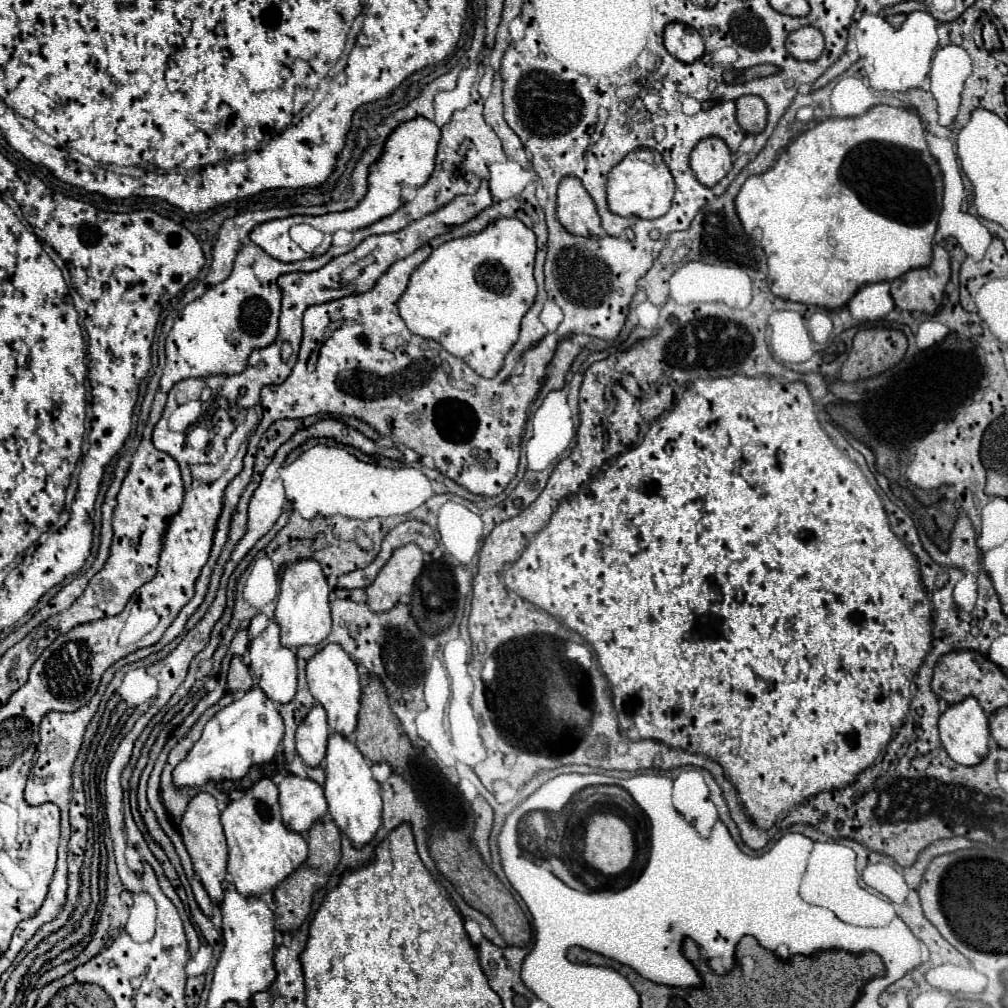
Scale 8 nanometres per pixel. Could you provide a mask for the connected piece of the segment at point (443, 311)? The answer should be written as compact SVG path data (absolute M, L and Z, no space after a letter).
M499 217L495 219L495 223L491 223L491 227L485 227L477 235L451 239L439 245L411 273L409 285L399 297L399 313L403 321L407 323L411 333L437 341L451 355L465 359L479 375L493 377L501 369L505 355L517 341L521 317L533 305L537 293L533 279L535 249L533 231L515 217Z

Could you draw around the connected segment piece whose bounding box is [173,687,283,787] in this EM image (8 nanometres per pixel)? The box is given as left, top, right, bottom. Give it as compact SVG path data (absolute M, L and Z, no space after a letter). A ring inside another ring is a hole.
M253 687L251 691L245 691L239 699L223 707L207 721L201 739L193 745L185 761L181 761L175 767L173 783L177 787L185 787L203 785L207 781L241 779L251 765L271 761L281 739L283 739L283 719L275 703L267 699L267 695L263 695L259 687Z

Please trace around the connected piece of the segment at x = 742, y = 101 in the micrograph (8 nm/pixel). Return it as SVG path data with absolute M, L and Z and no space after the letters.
M743 95L737 99L737 121L747 133L761 133L767 123L767 105L757 95Z

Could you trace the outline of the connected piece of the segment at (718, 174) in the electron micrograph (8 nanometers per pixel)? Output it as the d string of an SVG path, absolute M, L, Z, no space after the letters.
M719 137L701 139L691 151L691 169L695 177L707 187L713 187L717 181L721 181L729 173L731 165L731 149Z

